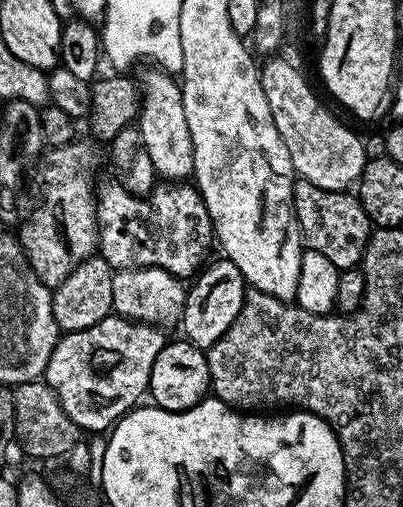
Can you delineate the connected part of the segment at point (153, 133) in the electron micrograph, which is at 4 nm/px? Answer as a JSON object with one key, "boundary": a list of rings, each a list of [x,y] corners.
{"boundary":[[[150,67],[140,77],[140,108],[136,126],[159,178],[170,183],[182,183],[193,174],[194,148],[192,135],[188,131],[188,119],[184,119],[182,87],[171,74]]]}

